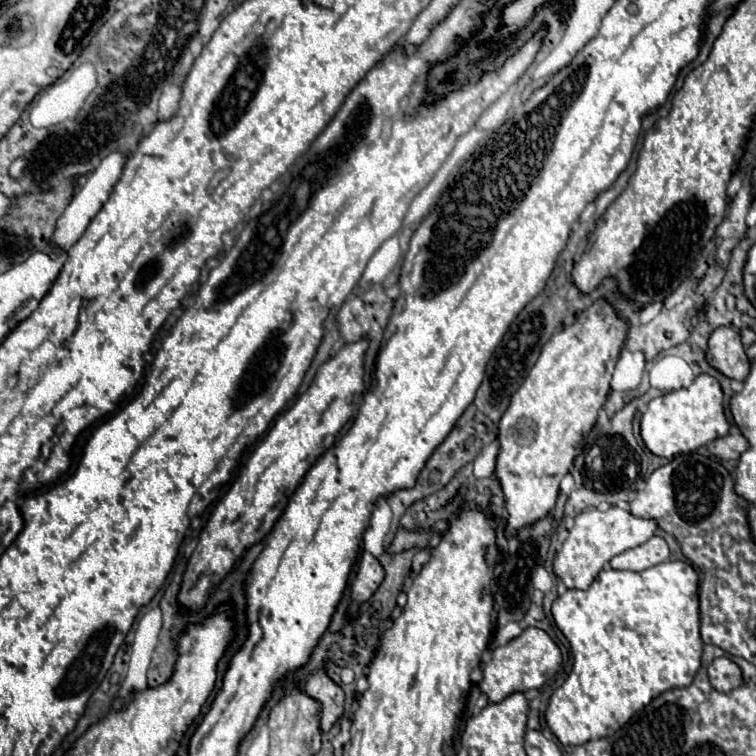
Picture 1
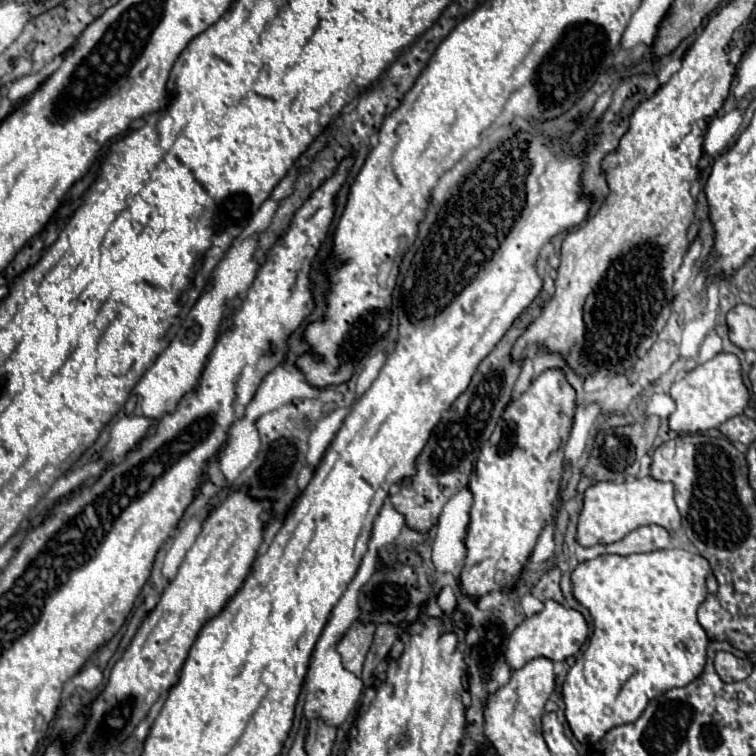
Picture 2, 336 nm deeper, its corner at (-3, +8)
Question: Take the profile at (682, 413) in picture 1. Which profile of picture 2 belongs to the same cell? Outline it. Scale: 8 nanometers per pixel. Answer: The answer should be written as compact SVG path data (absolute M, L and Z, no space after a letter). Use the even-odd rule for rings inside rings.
M718 354L712 360L694 368L686 378L672 384L672 398L676 402L676 410L668 418L668 426L674 432L696 434L706 432L710 428L718 428L728 418L734 418L744 412L748 406L748 390L742 382L740 362L734 354Z

